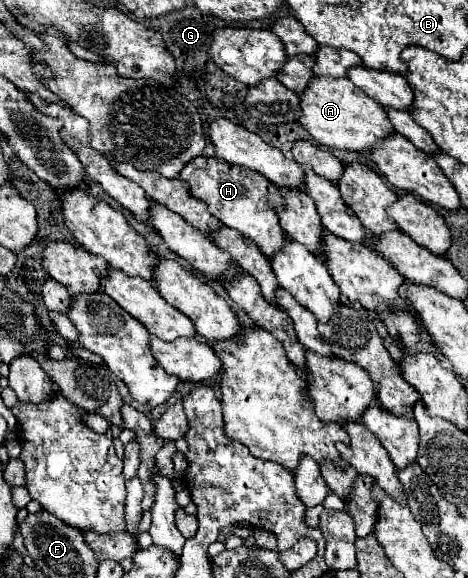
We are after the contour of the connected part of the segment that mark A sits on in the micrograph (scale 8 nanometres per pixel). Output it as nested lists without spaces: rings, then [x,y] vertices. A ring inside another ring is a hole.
[[[315,77],[301,97],[301,119],[299,123],[311,133],[311,137],[327,149],[349,149],[369,153],[377,141],[389,139],[395,129],[387,117],[387,109],[373,101],[369,95],[359,91],[349,79],[323,79]]]

